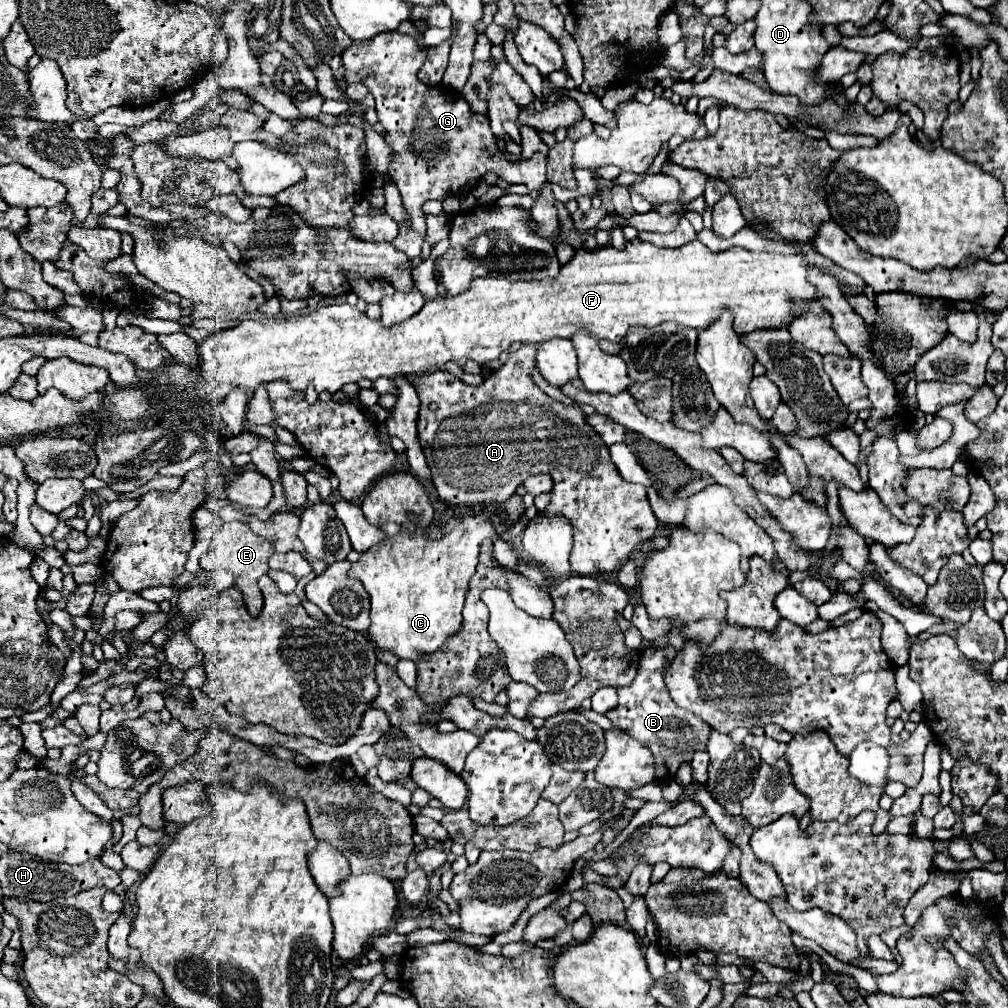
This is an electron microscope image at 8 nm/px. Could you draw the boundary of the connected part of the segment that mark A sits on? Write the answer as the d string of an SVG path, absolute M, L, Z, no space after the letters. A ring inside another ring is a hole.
M522 345L518 351L510 353L502 369L490 373L482 385L466 385L446 371L434 371L434 375L422 375L422 379L410 379L422 401L418 413L418 439L432 471L432 483L438 497L452 505L486 501L504 503L508 499L508 485L522 485L530 475L548 473L554 479L548 513L564 515L576 529L570 555L572 571L578 575L616 573L644 541L654 537L658 527L646 499L646 487L628 483L620 477L616 465L610 461L608 445L602 443L600 435L590 425L586 425L582 409L550 399L532 383L530 373L534 367L536 347Z

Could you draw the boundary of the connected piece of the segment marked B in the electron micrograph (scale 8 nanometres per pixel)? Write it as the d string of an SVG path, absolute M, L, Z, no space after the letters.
M672 647L644 649L640 657L640 667L636 673L636 679L628 687L618 687L618 705L606 713L606 717L612 721L614 727L622 727L628 731L634 739L646 743L646 747L656 757L656 779L660 781L672 781L676 771L682 765L688 765L692 761L692 755L696 751L704 751L710 735L710 725L698 719L694 713L680 709L664 685L664 665L670 657L670 653L676 653Z

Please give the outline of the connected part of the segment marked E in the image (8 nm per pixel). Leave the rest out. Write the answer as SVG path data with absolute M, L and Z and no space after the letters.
M232 521L222 523L220 529L214 533L210 549L200 557L202 569L228 569L236 575L236 585L244 595L244 603L252 617L258 617L262 611L262 593L258 587L258 579L268 573L268 557L274 553L274 547L268 539L256 535L250 531L250 527L244 521Z

